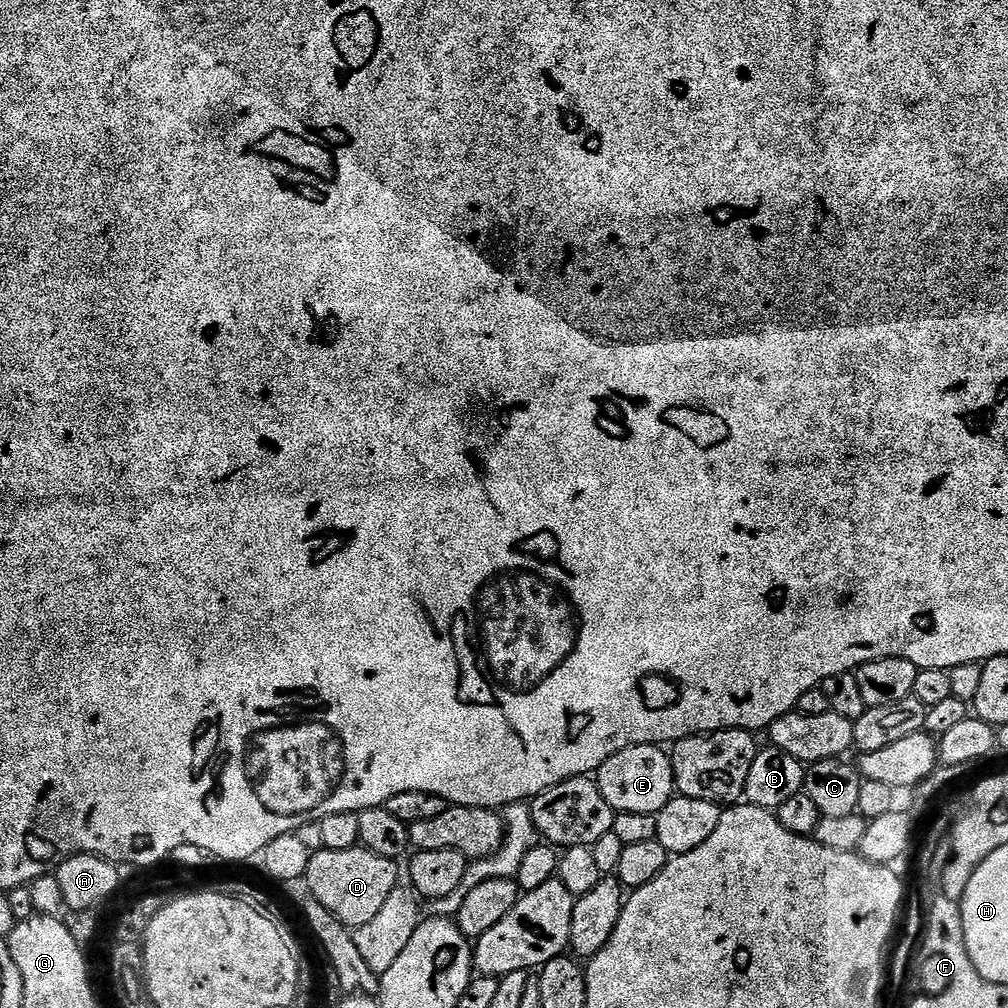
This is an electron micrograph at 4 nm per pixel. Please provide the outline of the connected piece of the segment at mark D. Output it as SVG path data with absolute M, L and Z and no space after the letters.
M357 846L350 850L330 850L312 853L308 864L306 883L308 888L346 927L353 930L366 926L370 918L378 915L378 910L386 903L386 898L398 886L396 880L397 861L387 860L370 849Z

